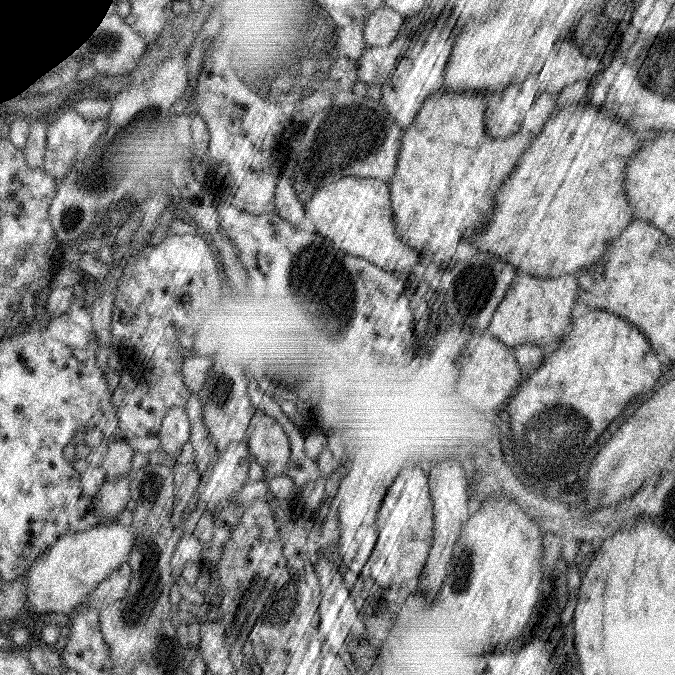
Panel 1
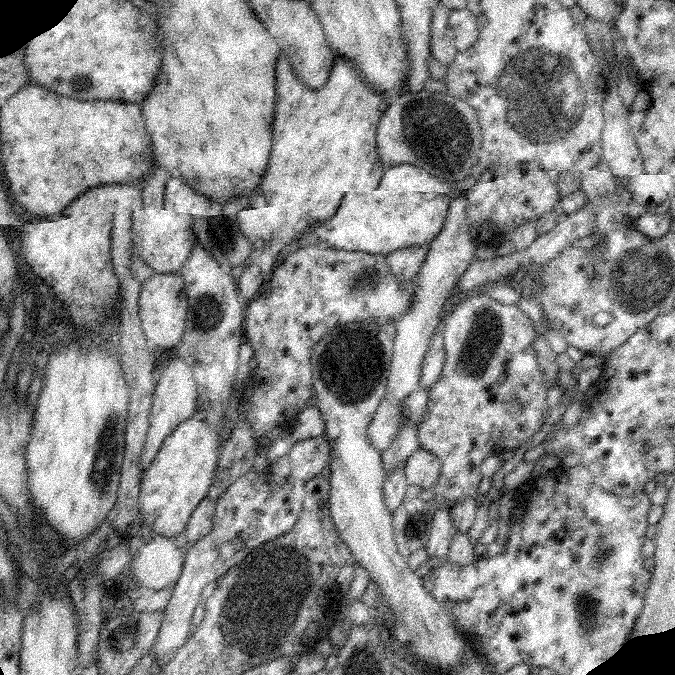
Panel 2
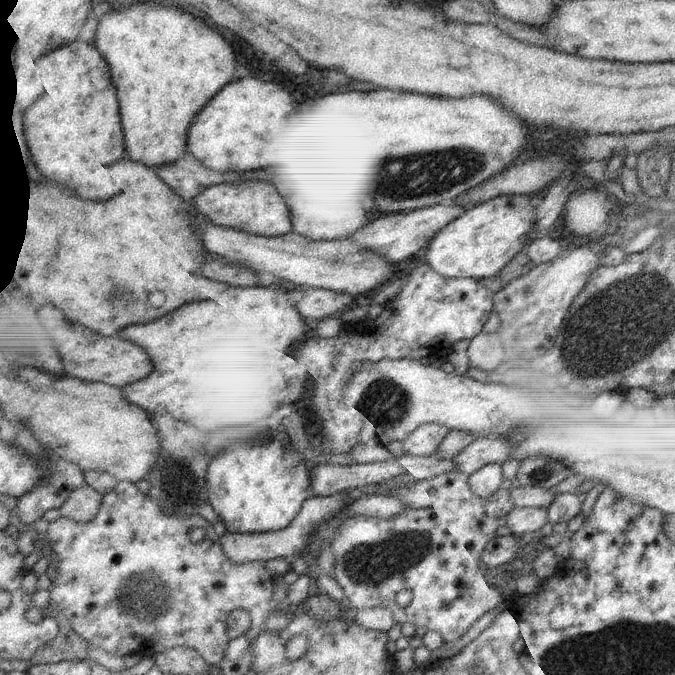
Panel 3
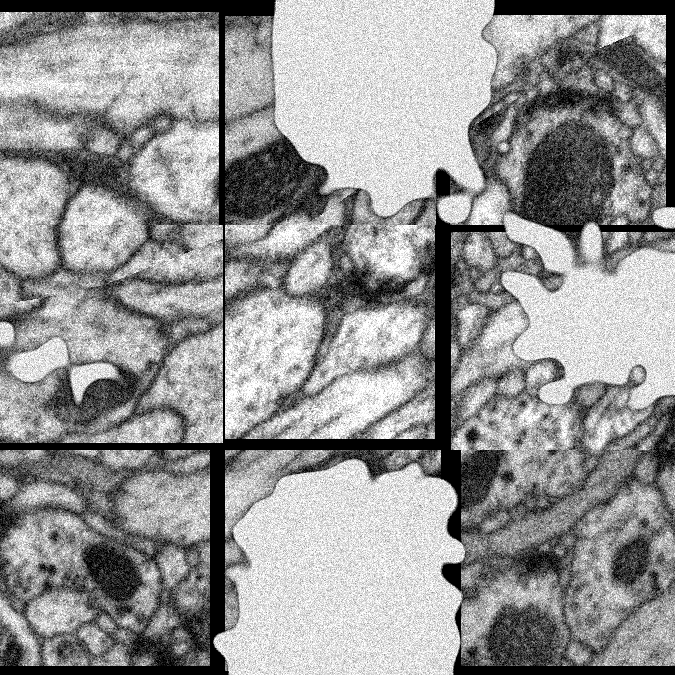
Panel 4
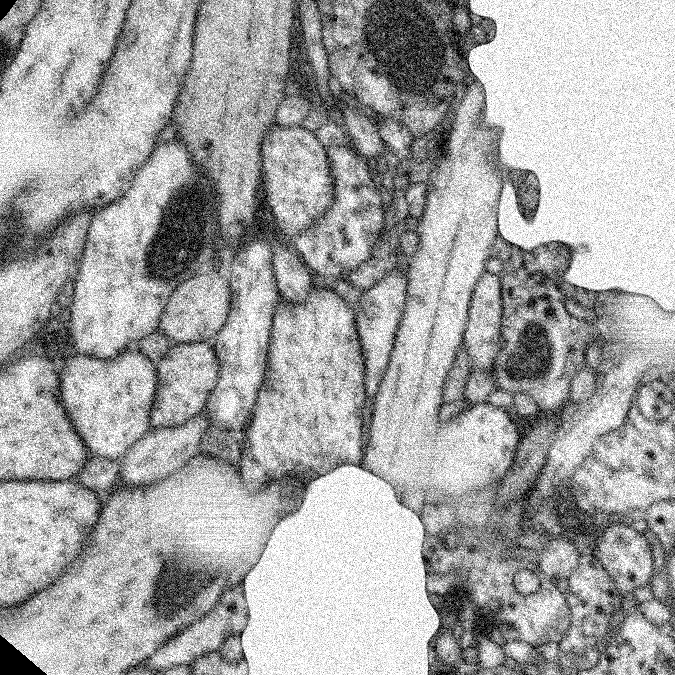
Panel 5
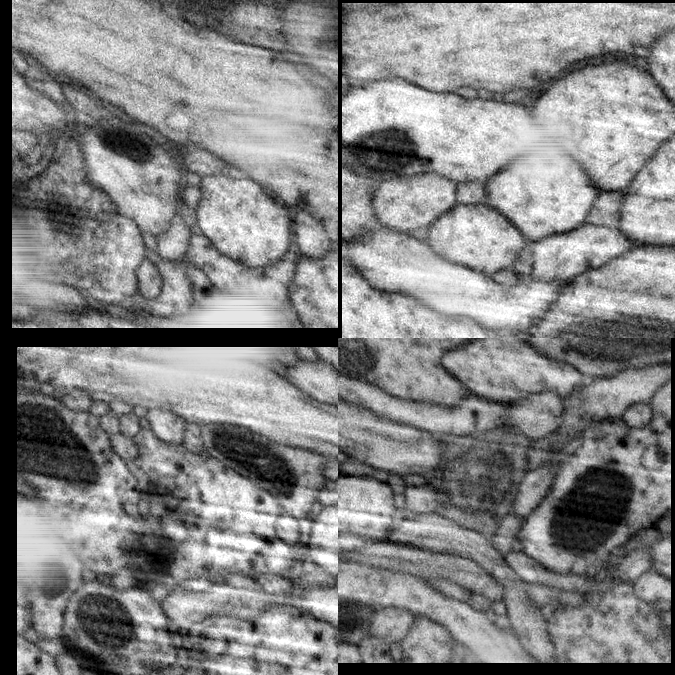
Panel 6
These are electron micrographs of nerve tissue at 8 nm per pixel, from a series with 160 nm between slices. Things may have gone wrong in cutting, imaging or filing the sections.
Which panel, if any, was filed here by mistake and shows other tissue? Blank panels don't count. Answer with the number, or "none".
none

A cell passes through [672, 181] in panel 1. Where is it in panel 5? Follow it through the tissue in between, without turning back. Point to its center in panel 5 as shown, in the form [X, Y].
[10, 540]

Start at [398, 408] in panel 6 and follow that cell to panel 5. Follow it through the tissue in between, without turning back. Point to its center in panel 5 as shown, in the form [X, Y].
[379, 310]

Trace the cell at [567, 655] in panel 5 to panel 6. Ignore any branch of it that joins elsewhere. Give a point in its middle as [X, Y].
[376, 656]

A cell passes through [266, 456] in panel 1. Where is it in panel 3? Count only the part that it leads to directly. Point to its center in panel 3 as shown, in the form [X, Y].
[485, 352]

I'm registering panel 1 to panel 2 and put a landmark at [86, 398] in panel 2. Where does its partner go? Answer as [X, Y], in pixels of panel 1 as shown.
[521, 489]

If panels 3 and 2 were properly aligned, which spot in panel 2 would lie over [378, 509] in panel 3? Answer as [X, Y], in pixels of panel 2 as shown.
[430, 332]

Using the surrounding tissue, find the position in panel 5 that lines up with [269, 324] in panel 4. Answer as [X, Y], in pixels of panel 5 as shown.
[304, 363]

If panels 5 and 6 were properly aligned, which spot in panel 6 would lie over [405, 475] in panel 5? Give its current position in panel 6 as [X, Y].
[401, 460]

